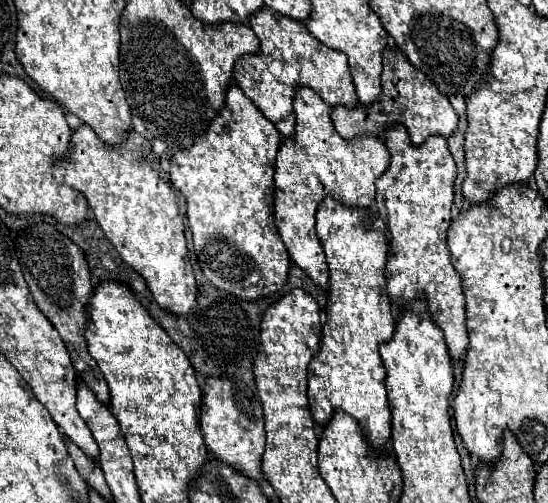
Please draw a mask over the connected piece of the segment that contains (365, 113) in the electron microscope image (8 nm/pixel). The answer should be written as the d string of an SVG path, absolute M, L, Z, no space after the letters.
M388 46L384 50L384 70L382 70L382 96L372 106L358 104L354 110L334 108L332 122L336 132L344 140L354 140L364 134L372 134L380 138L384 130L390 130L394 124L402 124L414 146L420 146L428 136L444 136L450 138L458 128L458 116L452 110L448 98L444 98L432 82L428 82L426 74L420 74L396 46Z

